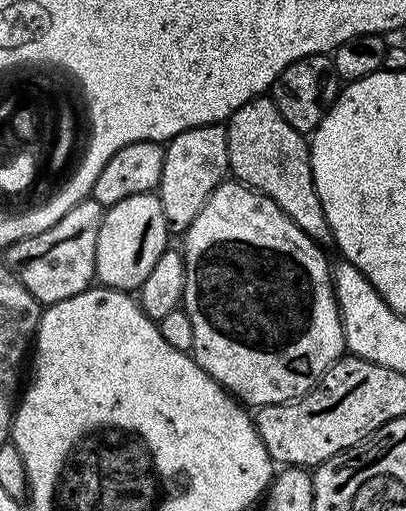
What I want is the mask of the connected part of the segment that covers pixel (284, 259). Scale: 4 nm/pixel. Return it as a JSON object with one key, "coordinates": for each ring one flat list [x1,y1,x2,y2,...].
{"coordinates":[[225,181,218,184,214,193,210,193,206,205,202,205,198,217,194,217,188,230,183,232,182,239,184,239,182,254,186,269,182,310,190,317,190,325,194,325,194,345,190,354,196,360,196,364,229,395,235,397,241,404,253,403,253,408,256,409,274,407,277,403,291,403,294,399,304,398,346,351,344,322,340,316,340,307,336,303,334,271,330,263,328,267,327,257,320,252,323,250,305,231,298,229,298,225,294,225,294,221,290,221,290,217,286,217,286,213,282,213,282,209,278,209,274,201,270,201,270,197,239,181]]}

